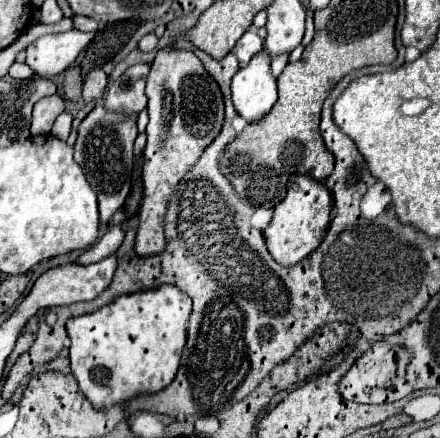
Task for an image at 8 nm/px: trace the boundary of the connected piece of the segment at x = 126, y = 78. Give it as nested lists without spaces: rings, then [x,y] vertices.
[[[138,63],[128,67],[108,89],[106,107],[110,111],[140,113],[146,107],[146,77],[150,73],[150,63]]]

